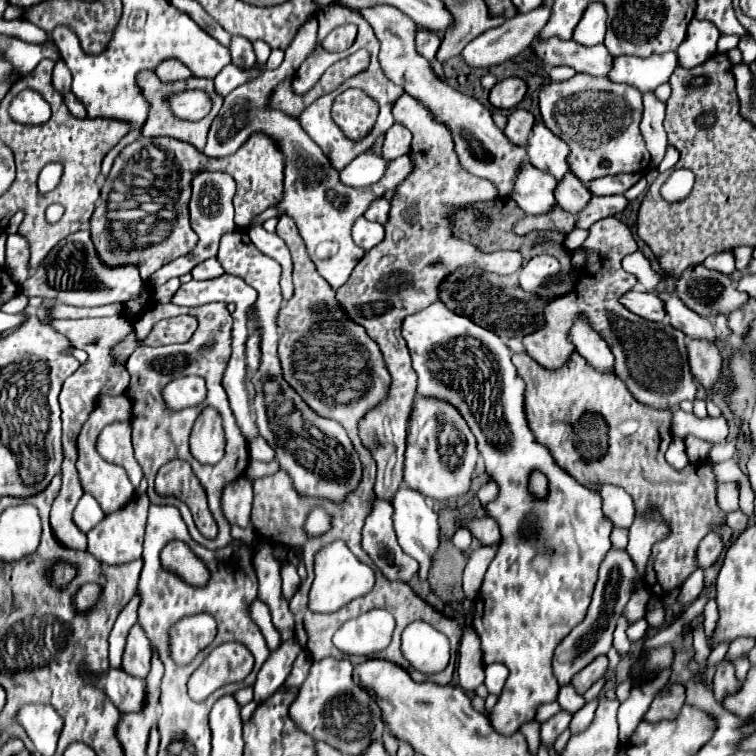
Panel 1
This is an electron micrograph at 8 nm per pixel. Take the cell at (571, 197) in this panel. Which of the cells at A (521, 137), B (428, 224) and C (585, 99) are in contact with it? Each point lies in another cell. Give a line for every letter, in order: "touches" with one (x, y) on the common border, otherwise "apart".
A: apart
B: apart
C: touches (578, 178)

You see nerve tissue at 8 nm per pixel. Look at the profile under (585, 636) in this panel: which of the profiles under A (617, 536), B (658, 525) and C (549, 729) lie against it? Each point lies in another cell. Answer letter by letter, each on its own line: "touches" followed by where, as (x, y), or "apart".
A: touches (618, 548)
B: touches (634, 564)
C: apart

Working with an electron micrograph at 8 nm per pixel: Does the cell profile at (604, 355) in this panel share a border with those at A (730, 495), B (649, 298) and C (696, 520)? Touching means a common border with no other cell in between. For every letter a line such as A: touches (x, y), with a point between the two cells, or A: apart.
A: apart
B: apart
C: touches (591, 364)

